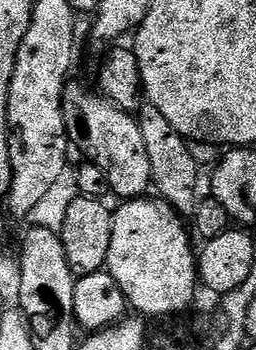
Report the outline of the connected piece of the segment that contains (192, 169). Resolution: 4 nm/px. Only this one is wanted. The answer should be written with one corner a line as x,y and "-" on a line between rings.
143,104
138,111
138,123
150,160
151,186
161,200
172,205
183,217
191,216
198,200
198,165
189,142
171,127
166,117
153,105

